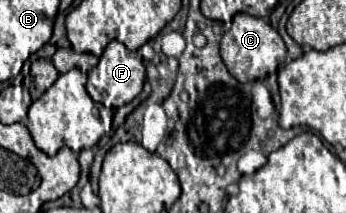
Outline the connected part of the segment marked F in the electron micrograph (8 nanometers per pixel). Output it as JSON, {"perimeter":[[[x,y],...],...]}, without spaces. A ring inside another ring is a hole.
{"perimeter":[[[111,40],[99,58],[99,64],[89,72],[87,92],[95,102],[101,102],[105,108],[121,108],[143,90],[143,84],[145,84],[143,60],[137,56],[137,52],[127,50],[121,42]]]}

